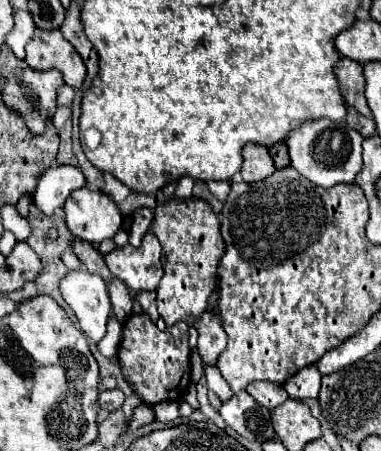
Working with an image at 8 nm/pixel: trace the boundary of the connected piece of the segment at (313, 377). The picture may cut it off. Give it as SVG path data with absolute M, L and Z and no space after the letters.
M309 365L309 367L301 369L299 373L295 373L283 387L291 399L317 397L319 387L321 387L321 373L315 365Z

